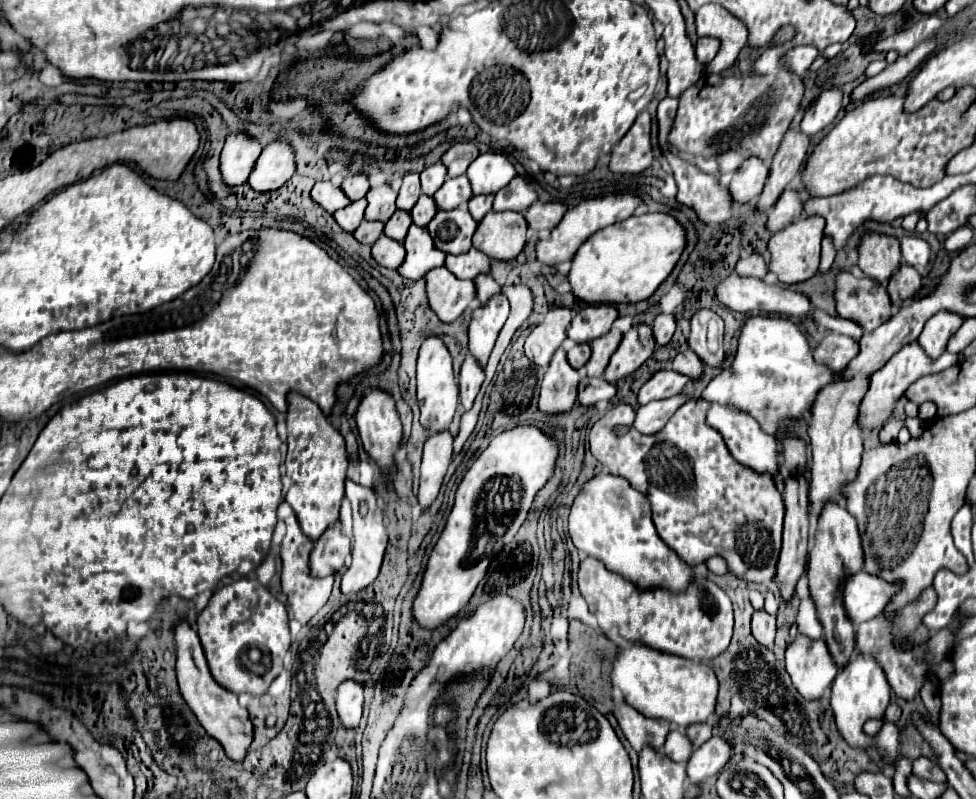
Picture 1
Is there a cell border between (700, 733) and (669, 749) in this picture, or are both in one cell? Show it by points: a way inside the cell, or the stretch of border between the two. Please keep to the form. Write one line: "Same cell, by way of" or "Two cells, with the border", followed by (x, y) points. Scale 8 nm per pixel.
Two cells, with the border (684, 729), (685, 732), (688, 734), (688, 737), (692, 740), (693, 751)

